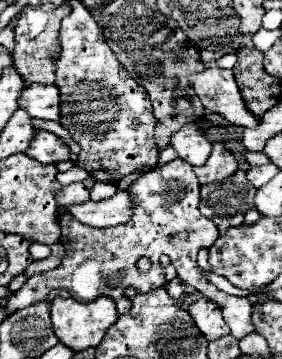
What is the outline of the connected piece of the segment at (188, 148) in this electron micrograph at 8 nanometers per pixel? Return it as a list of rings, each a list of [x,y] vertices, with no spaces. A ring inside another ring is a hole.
[[[186,124],[172,136],[172,148],[178,152],[180,160],[192,166],[202,166],[212,150],[212,144],[200,132],[200,124]]]

